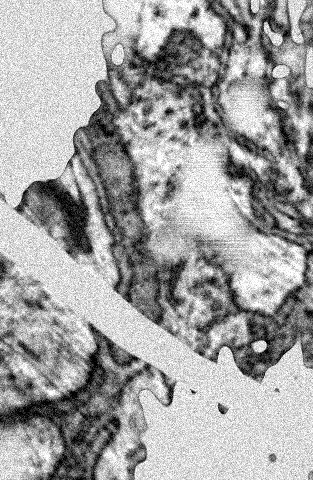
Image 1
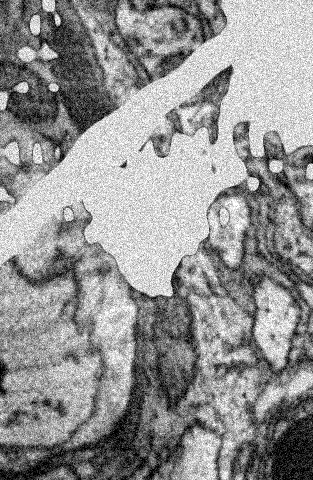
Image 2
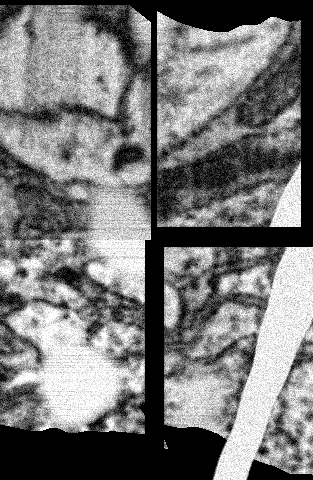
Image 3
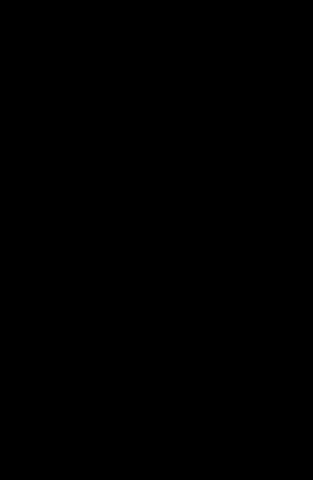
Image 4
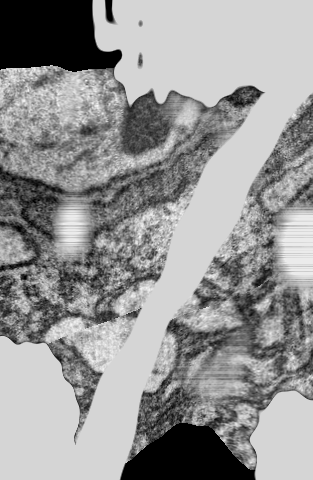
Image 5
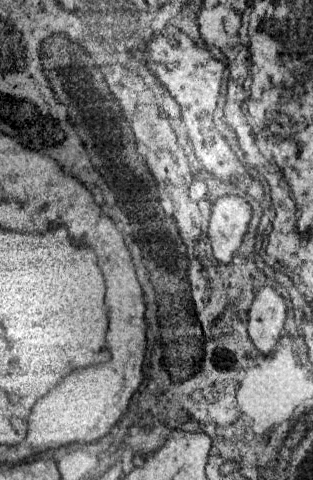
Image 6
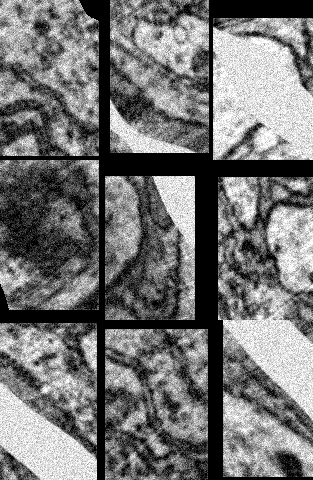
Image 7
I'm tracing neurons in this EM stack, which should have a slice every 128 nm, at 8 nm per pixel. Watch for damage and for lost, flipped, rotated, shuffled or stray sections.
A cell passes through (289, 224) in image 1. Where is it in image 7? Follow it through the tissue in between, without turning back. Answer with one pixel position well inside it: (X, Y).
(301, 185)

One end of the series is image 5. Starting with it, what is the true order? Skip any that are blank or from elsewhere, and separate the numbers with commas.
5, 1, 7, 3, 2, 6

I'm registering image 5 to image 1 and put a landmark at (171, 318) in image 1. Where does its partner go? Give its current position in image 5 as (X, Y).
(42, 263)

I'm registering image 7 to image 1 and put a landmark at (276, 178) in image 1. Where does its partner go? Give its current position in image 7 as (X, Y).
(46, 111)

